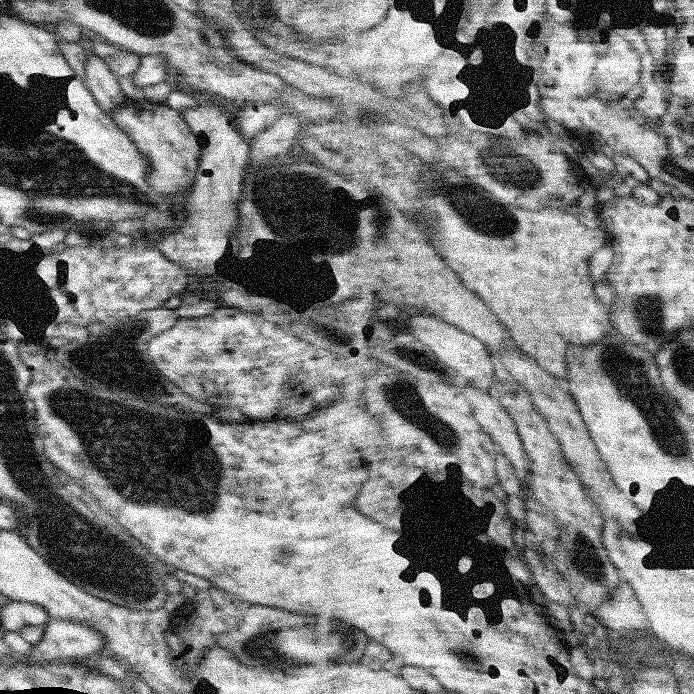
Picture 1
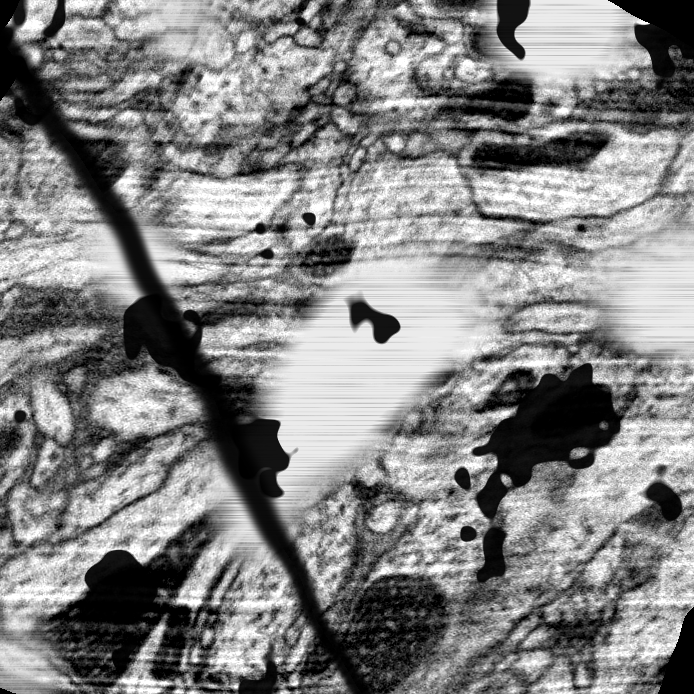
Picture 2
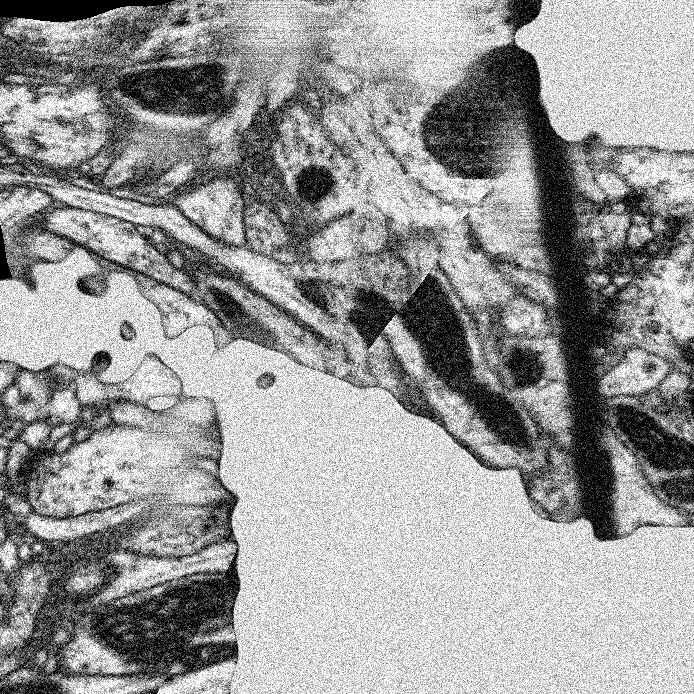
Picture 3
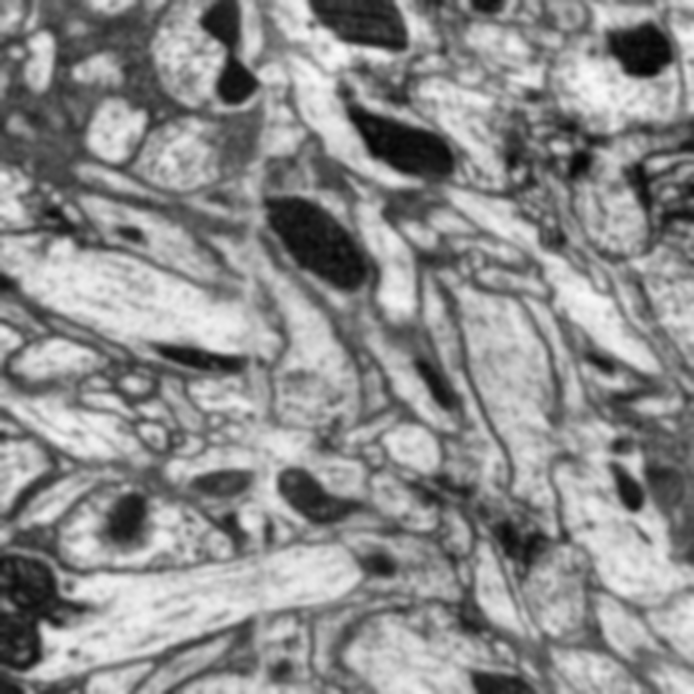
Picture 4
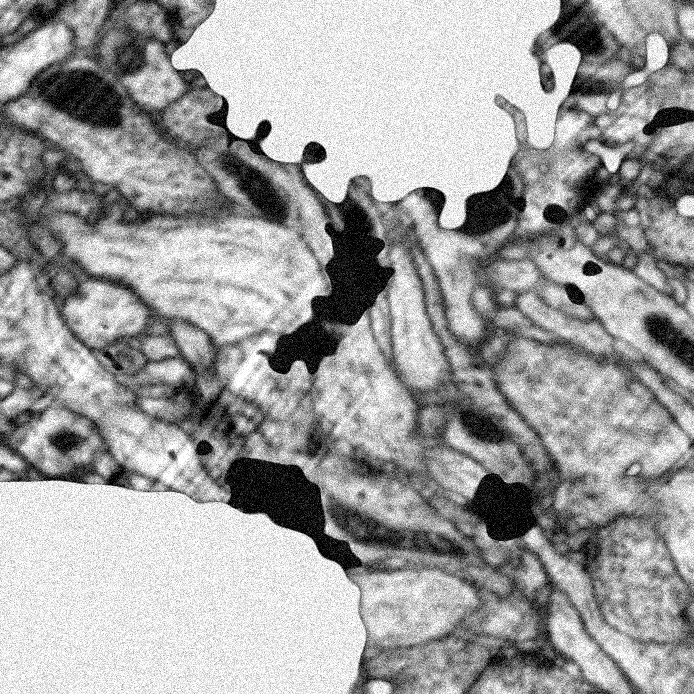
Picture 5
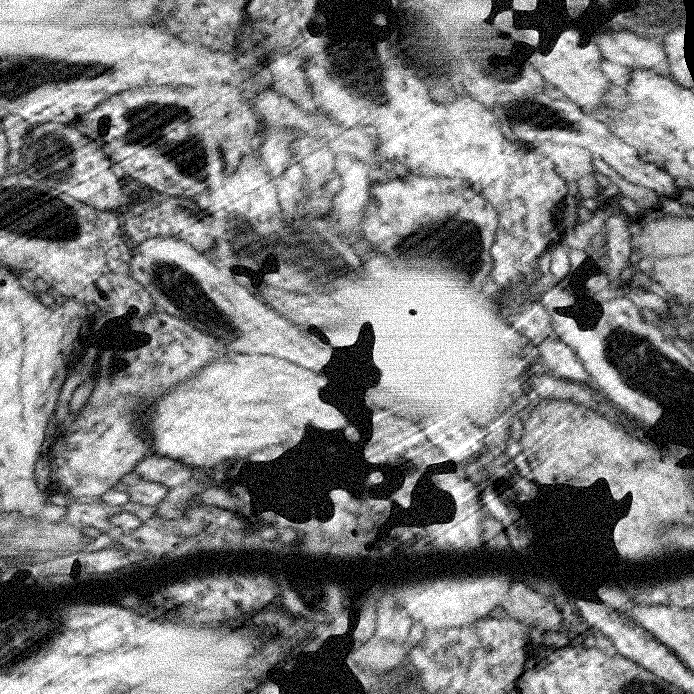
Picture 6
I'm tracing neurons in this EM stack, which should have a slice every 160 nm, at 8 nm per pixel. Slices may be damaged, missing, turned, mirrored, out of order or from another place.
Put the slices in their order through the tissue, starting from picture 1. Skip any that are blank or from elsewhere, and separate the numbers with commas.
1, 2, 3, 4, 5, 6

